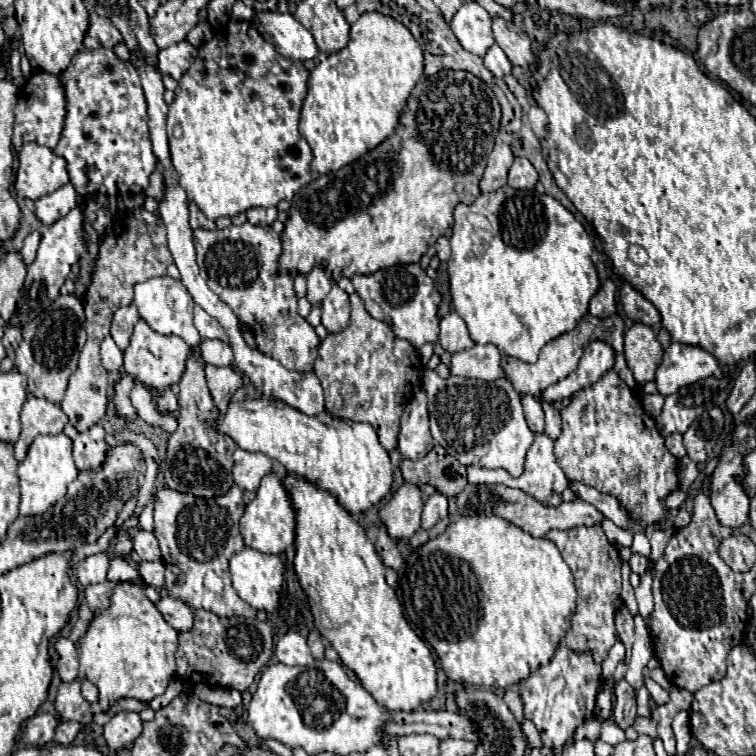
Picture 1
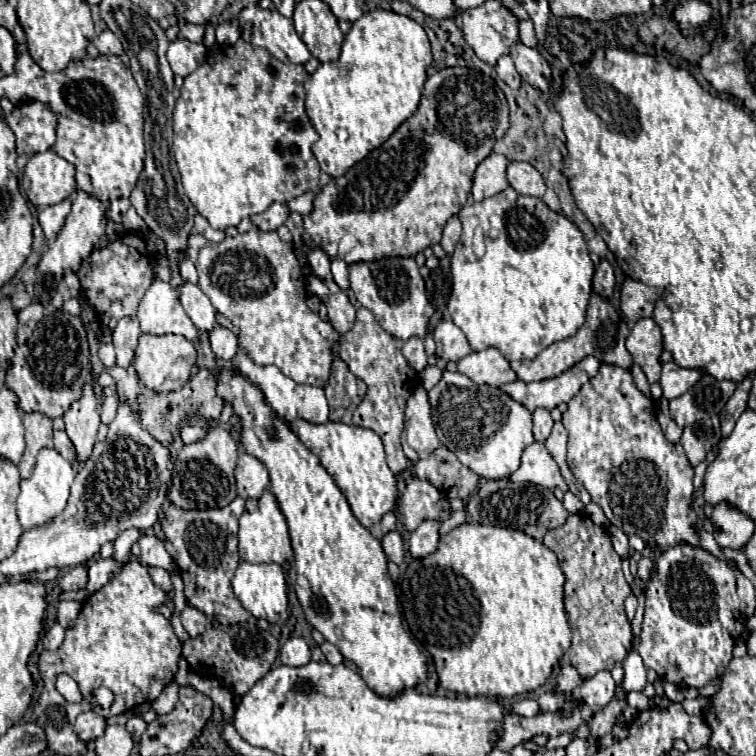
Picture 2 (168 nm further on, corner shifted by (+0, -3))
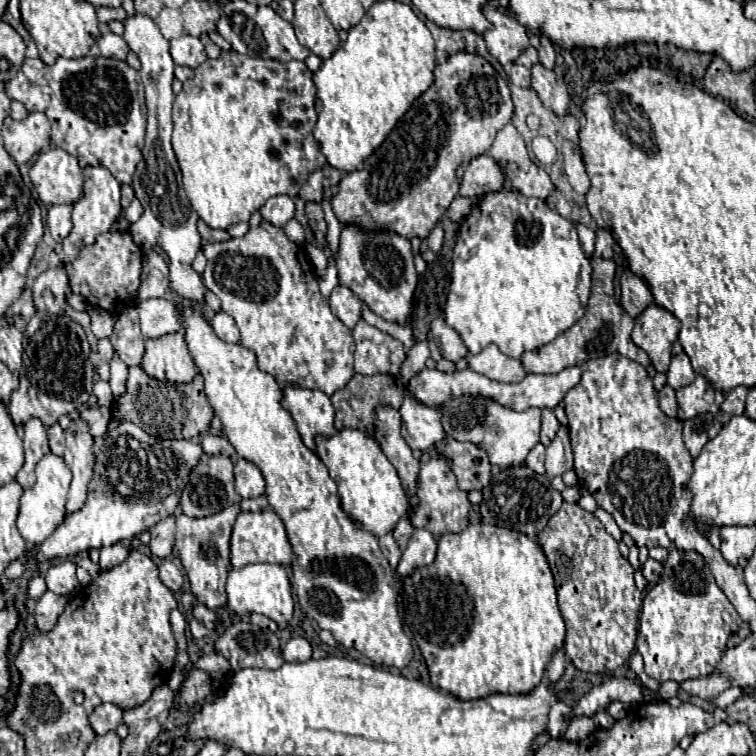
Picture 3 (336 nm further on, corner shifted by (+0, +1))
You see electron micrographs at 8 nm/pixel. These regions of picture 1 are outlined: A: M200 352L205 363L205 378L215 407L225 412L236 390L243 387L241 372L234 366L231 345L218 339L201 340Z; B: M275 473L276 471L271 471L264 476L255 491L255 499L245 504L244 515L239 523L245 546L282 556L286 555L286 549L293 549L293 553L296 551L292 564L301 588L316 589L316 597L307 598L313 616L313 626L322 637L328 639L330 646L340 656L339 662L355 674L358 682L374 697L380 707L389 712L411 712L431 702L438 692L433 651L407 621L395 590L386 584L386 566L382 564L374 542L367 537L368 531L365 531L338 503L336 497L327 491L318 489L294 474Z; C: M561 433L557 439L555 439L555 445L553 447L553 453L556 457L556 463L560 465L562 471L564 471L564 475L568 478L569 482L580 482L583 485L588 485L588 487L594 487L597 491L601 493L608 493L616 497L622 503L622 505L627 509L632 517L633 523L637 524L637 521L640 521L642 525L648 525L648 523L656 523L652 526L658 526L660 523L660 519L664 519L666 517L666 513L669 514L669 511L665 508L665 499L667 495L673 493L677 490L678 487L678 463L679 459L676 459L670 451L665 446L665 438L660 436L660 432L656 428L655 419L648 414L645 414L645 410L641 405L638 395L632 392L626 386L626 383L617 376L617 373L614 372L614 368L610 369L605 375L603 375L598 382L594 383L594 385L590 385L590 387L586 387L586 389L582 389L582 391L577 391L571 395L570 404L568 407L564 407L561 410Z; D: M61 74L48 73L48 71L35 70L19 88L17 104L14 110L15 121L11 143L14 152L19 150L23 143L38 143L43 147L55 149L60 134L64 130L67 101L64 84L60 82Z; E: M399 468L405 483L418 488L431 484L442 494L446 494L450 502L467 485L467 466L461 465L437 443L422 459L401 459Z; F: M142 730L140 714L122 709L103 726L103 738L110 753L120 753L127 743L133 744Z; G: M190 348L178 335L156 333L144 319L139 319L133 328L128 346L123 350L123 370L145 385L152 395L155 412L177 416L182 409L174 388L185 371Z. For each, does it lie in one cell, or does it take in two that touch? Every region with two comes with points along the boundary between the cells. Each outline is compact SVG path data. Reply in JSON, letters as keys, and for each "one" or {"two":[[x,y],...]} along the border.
{"A":{"two":[[205,364],[212,364],[214,366],[233,365]]},"B":{"two":[[284,473],[282,476],[283,485],[289,494],[295,512],[293,549]]},"C":"one","D":"one","E":"one","F":"one","G":{"two":[[174,387],[160,388],[147,388]]}}

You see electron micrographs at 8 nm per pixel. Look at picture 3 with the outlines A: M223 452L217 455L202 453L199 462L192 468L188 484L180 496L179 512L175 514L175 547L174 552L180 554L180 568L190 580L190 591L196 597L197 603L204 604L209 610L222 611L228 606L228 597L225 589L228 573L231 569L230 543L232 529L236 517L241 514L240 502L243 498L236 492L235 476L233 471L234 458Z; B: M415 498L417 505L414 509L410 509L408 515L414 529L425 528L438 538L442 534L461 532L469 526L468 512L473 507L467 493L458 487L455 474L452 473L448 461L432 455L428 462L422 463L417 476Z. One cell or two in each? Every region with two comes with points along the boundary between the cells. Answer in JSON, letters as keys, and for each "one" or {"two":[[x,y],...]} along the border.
{"A":{"two":[[238,504],[233,503],[210,515],[201,517],[189,516],[179,511]]},"B":"one"}

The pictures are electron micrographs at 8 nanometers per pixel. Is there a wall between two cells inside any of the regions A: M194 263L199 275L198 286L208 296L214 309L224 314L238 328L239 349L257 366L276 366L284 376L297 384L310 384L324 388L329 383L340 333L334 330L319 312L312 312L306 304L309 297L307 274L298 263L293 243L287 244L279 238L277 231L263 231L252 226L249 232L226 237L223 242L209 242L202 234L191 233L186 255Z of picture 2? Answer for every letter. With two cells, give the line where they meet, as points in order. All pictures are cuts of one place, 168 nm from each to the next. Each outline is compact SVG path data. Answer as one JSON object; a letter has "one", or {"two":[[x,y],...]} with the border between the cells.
{"A":"one"}

